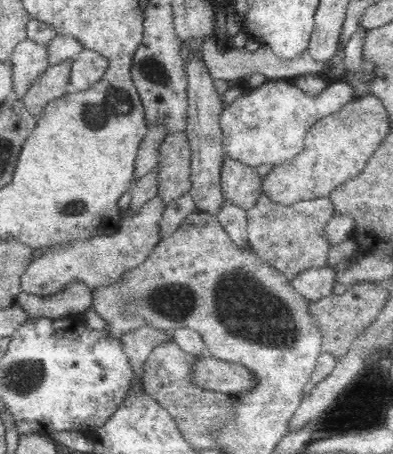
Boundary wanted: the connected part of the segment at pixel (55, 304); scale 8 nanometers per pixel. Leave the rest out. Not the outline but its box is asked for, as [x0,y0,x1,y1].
[16,280,93,319]

